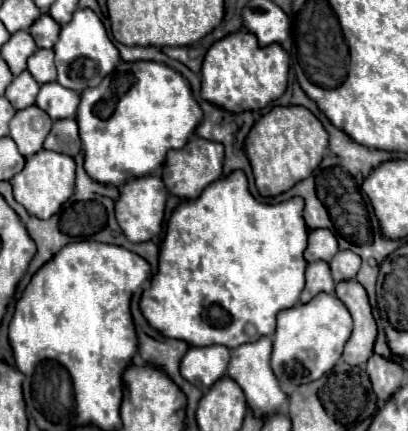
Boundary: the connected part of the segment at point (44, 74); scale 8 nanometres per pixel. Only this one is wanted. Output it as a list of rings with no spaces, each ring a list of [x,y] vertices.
[[[39,48],[39,50],[35,52],[35,56],[31,56],[27,70],[31,72],[31,76],[33,76],[39,84],[53,82],[53,80],[57,78],[57,74],[55,74],[55,64],[53,64],[53,50]]]

